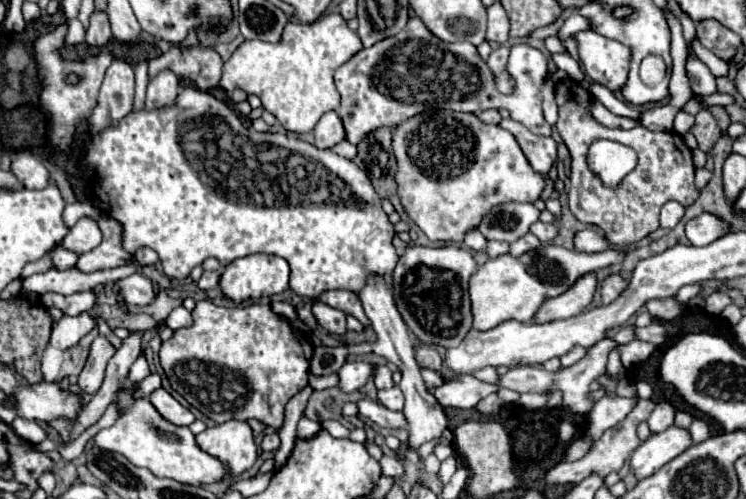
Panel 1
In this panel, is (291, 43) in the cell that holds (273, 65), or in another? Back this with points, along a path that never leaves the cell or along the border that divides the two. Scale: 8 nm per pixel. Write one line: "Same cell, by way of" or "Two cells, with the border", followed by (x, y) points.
Same cell, by way of (277, 53)

